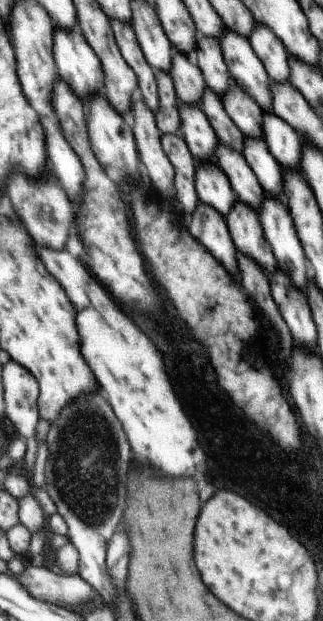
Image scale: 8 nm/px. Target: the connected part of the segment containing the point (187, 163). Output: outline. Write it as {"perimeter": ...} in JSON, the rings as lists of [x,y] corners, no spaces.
{"perimeter":[[[164,134],[159,138],[160,146],[173,169],[174,198],[181,207],[184,217],[194,212],[198,204],[198,196],[194,189],[194,172],[196,162],[190,156],[180,134]]]}

